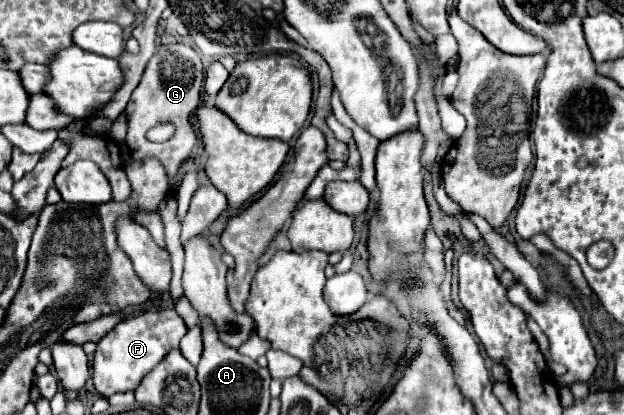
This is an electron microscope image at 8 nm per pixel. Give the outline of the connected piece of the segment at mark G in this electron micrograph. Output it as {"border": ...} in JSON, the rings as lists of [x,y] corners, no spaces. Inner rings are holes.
{"border":[[[170,43],[170,45],[160,45],[158,51],[154,53],[154,57],[148,61],[146,69],[144,69],[144,75],[138,83],[138,87],[132,91],[132,97],[126,105],[126,119],[128,119],[128,135],[126,135],[126,143],[132,151],[132,157],[134,159],[142,159],[142,157],[158,157],[166,171],[168,171],[168,177],[170,177],[170,191],[176,191],[176,173],[178,173],[178,167],[184,163],[184,159],[192,153],[194,145],[198,143],[198,131],[196,131],[196,115],[194,111],[198,109],[198,103],[200,103],[200,87],[202,87],[202,81],[204,81],[204,67],[202,67],[202,59],[200,59],[200,53],[188,45],[182,45],[182,43]],[[162,121],[172,121],[176,125],[176,135],[166,141],[166,143],[150,143],[146,139],[146,131]]]}

